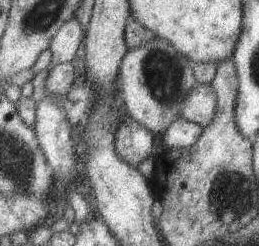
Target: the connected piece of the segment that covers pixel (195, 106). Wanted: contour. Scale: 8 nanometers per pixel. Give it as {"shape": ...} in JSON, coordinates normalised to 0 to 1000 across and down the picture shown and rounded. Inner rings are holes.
{"shape":[[[764,341],[703,415],[703,472],[803,520],[842,463],[842,382],[822,341]]]}

